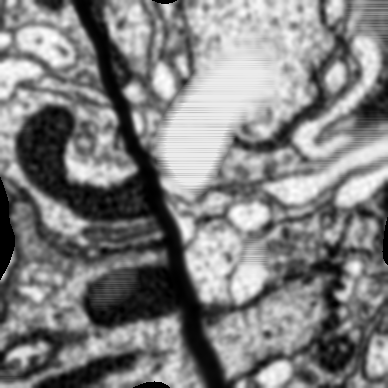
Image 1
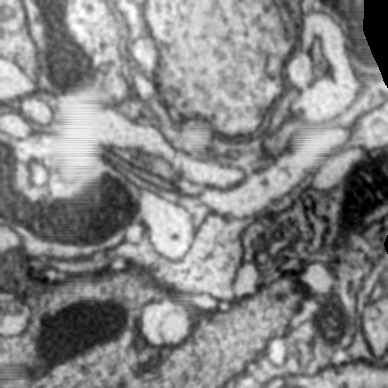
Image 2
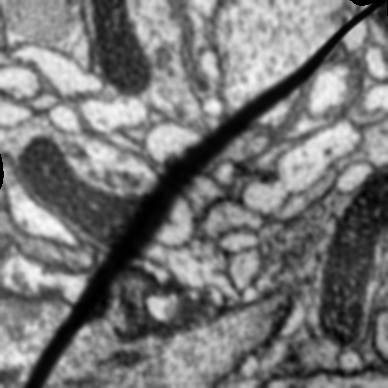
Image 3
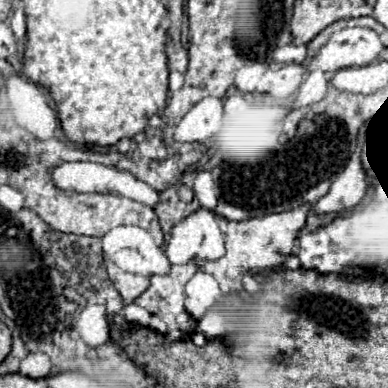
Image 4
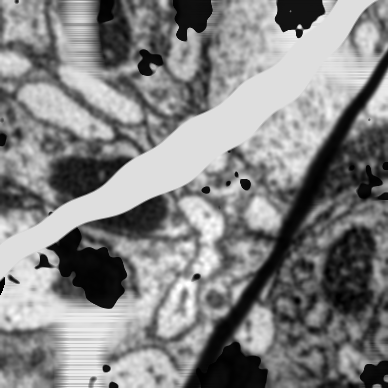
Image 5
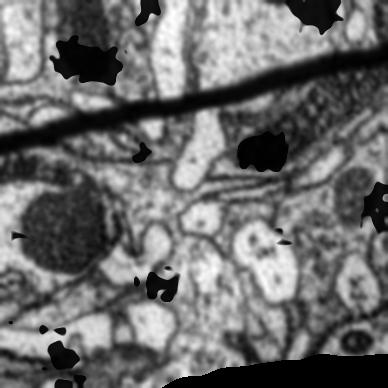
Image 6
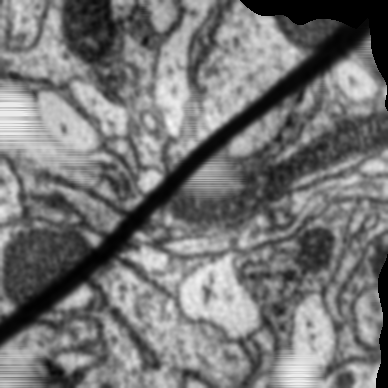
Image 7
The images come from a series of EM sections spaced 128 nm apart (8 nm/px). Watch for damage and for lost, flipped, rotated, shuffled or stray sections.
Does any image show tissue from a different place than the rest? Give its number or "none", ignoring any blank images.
none

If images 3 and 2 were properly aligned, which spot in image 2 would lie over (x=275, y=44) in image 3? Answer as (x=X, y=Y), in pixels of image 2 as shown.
(x=209, y=26)

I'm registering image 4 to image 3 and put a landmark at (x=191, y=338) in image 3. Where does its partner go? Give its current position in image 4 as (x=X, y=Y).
(x=186, y=339)

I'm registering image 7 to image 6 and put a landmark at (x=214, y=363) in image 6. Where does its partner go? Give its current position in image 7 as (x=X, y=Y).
(x=149, y=387)

